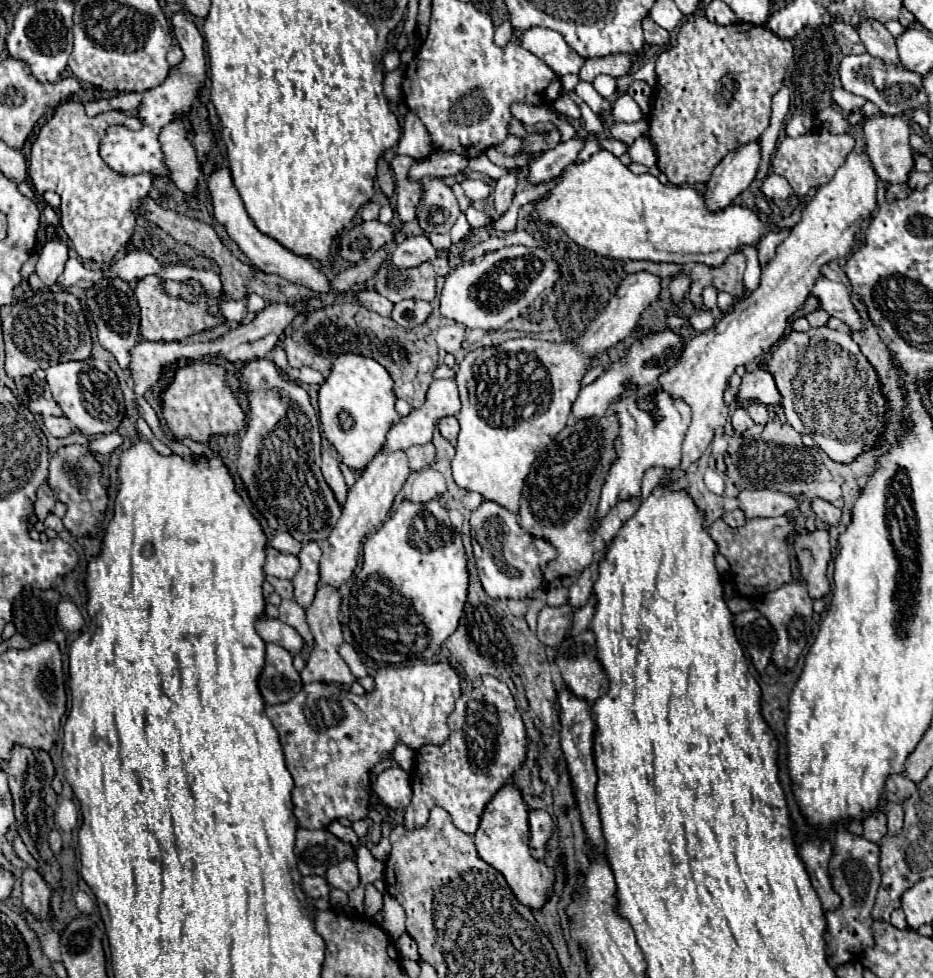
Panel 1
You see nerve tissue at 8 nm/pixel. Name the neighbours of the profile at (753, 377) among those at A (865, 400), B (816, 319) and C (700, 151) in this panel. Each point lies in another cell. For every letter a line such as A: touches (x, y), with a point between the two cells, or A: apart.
A: touches (774, 382)
B: apart
C: apart

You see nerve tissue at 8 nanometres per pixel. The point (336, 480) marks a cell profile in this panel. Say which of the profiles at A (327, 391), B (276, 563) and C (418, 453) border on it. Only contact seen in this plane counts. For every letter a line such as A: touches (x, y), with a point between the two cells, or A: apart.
A: touches (333, 449)
B: apart
C: apart

